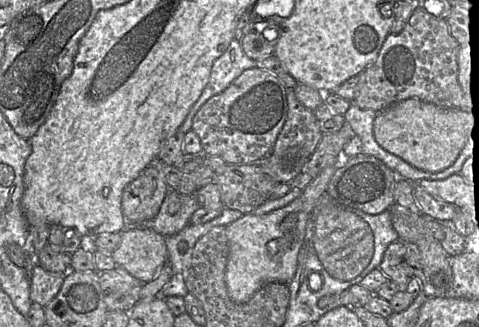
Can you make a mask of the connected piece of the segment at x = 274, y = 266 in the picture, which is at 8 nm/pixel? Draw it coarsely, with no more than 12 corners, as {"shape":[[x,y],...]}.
{"shape":[[335,164],[285,207],[226,226],[226,286],[245,303],[288,284]]}

